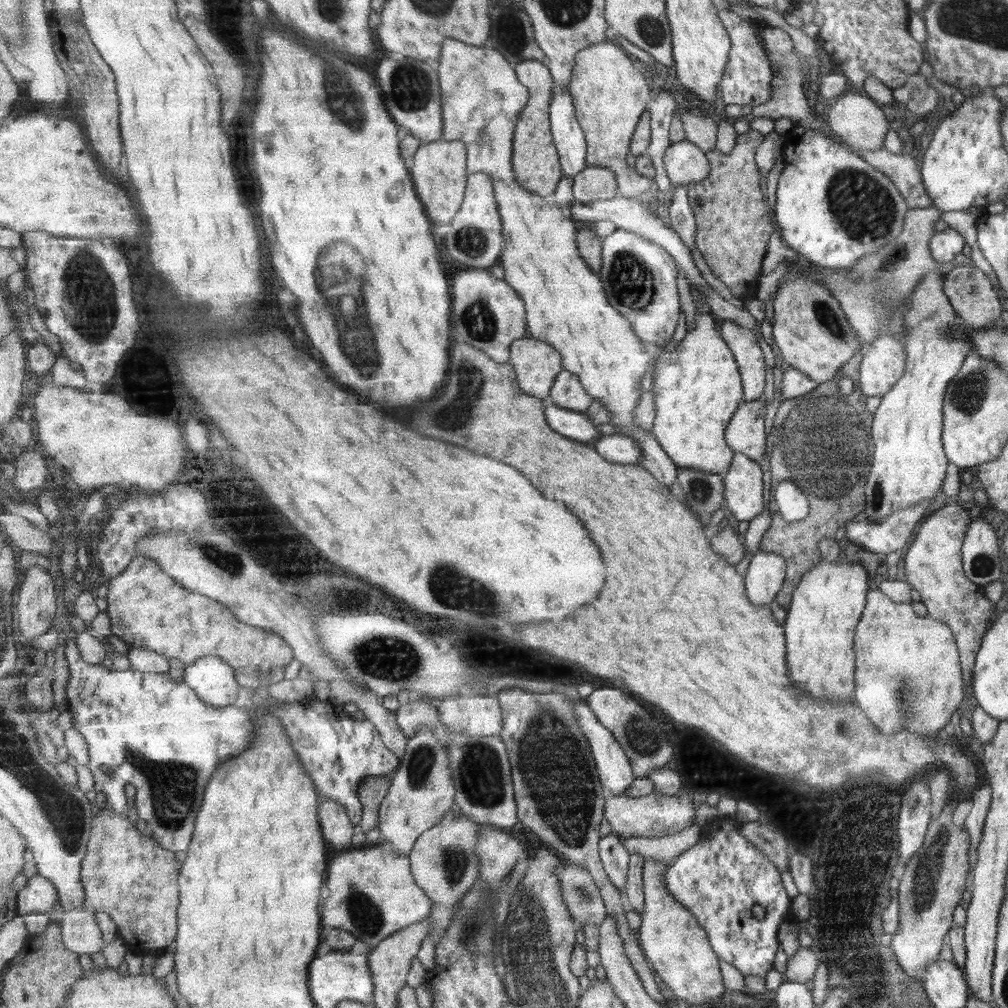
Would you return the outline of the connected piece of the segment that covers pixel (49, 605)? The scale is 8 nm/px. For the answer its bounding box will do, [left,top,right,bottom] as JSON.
[16,565,57,641]

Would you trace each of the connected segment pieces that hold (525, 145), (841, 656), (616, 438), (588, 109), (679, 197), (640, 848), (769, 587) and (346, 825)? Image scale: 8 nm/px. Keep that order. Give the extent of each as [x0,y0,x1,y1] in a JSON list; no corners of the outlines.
[[513,60,565,198],[784,559,868,700],[592,434,642,464],[569,40,655,200],[668,186,697,250],[623,823,699,864],[745,549,785,604],[318,797,357,852]]

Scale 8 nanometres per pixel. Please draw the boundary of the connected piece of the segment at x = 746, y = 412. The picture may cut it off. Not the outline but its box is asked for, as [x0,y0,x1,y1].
[724,400,765,462]

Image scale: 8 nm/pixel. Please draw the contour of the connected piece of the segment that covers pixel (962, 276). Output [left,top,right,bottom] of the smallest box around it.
[942,265,1002,330]

